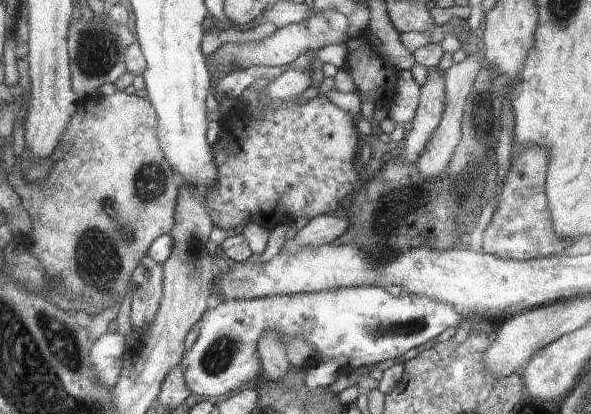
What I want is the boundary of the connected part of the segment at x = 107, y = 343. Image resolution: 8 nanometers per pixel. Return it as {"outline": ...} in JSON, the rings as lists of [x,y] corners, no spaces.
{"outline":[[[107,331],[96,340],[91,357],[97,368],[98,379],[105,386],[114,389],[120,382],[129,346],[128,336],[116,331]]]}

